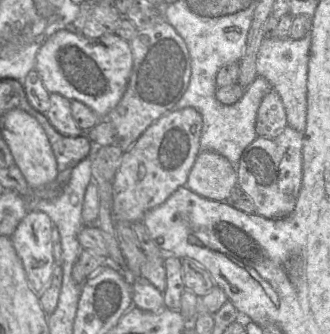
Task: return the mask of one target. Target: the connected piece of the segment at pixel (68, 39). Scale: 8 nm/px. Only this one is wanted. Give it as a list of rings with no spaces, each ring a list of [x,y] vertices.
[[[67,30],[52,34],[36,54],[35,70],[49,93],[80,101],[106,118],[127,88],[133,67],[130,43],[116,34],[88,38]]]

